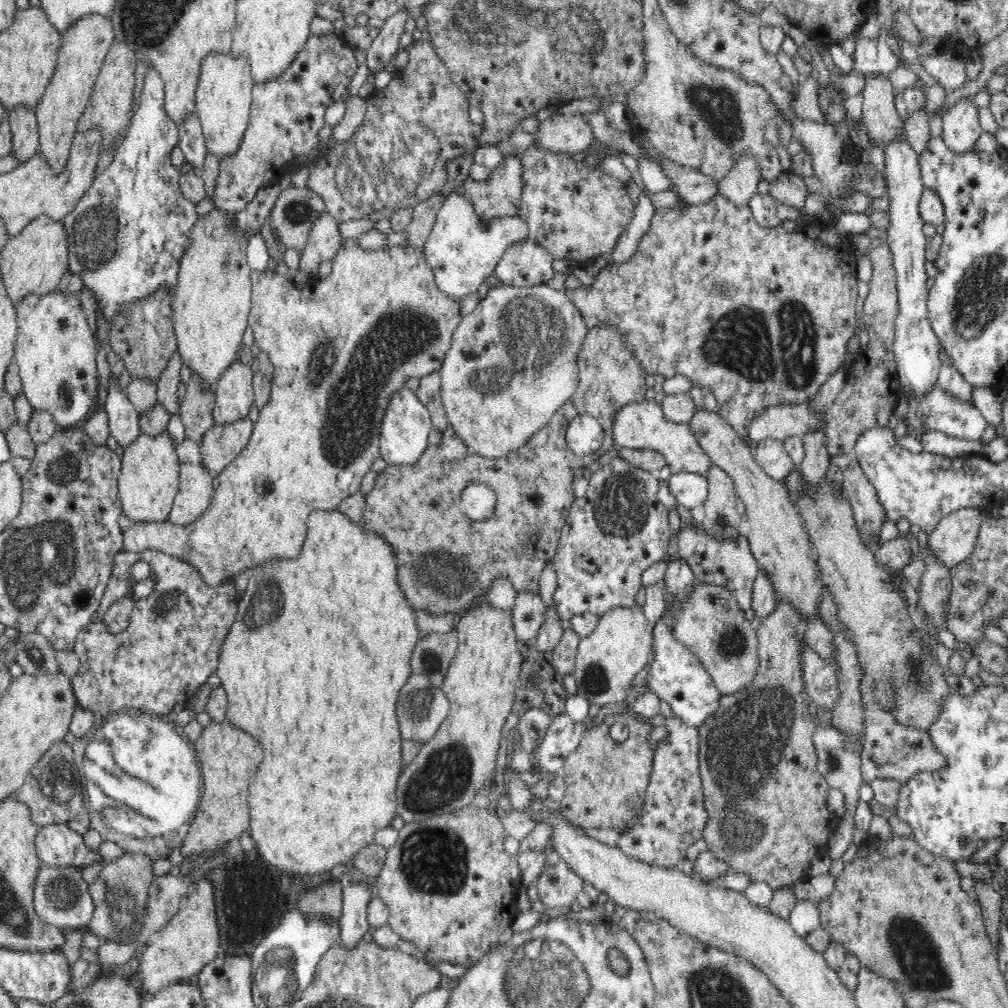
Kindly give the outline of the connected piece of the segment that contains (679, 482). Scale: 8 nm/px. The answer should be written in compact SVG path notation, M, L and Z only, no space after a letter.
M678 471L669 479L669 491L687 509L696 508L706 502L708 494L707 476L695 472Z

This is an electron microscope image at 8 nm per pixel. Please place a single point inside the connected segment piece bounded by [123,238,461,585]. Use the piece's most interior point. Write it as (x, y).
(340, 353)

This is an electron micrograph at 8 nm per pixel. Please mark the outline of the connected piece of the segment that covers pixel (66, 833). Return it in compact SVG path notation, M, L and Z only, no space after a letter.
M62 823L39 827L35 851L42 864L48 867L92 866L102 860L98 850L90 850L78 831Z

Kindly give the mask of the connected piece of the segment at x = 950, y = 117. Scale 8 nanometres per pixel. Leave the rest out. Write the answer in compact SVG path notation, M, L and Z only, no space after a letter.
M971 96L958 99L943 114L944 143L956 153L974 152L978 137L983 133L978 107Z

